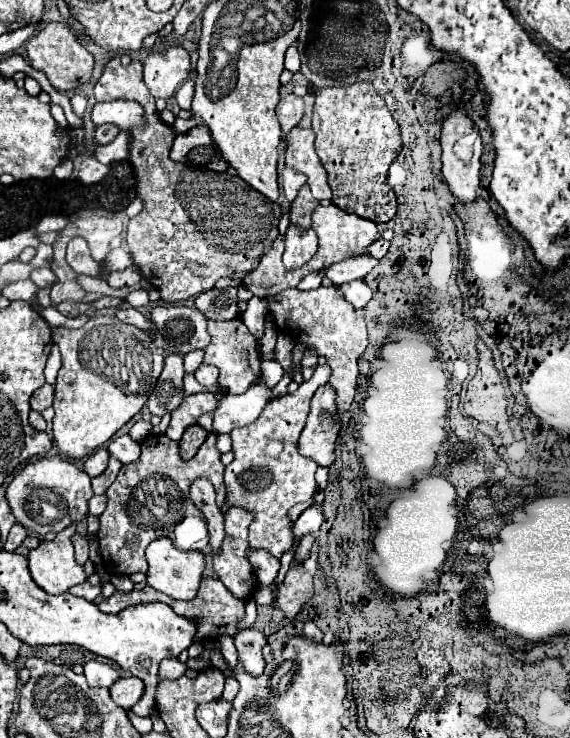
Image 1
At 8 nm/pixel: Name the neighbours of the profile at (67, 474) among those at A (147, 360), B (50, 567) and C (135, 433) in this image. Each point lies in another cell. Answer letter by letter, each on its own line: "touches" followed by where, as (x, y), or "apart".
A: touches (63, 457)
B: touches (65, 528)
C: apart

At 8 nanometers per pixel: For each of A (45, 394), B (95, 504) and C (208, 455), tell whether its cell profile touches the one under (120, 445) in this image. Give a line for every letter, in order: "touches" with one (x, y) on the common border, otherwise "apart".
A: apart
B: apart
C: touches (136, 459)

